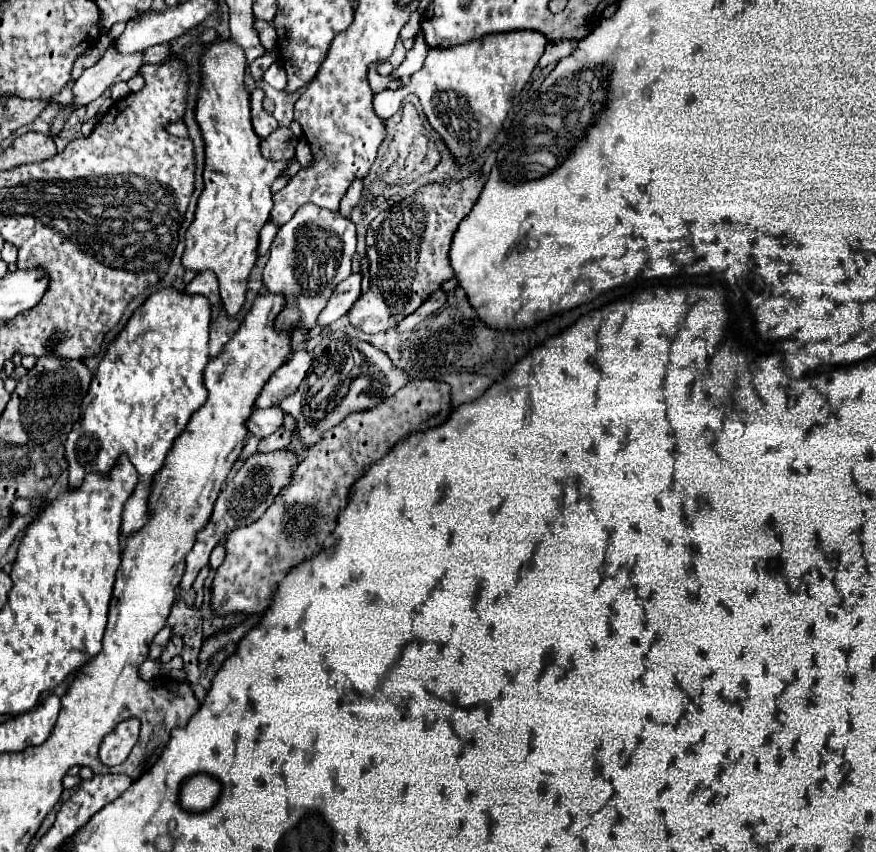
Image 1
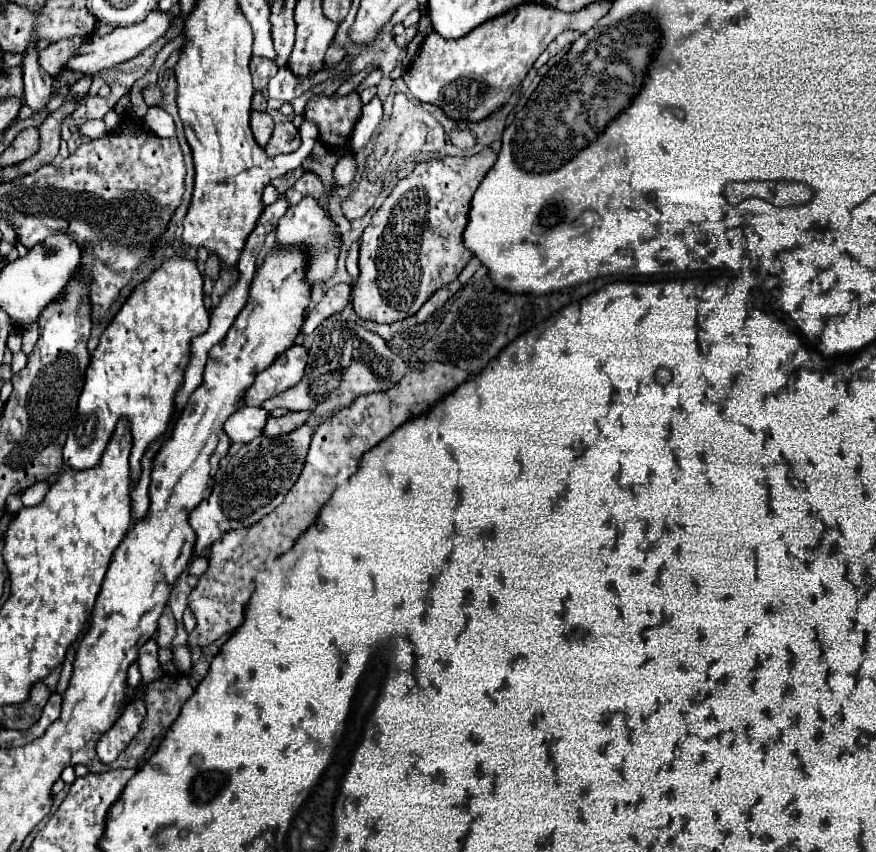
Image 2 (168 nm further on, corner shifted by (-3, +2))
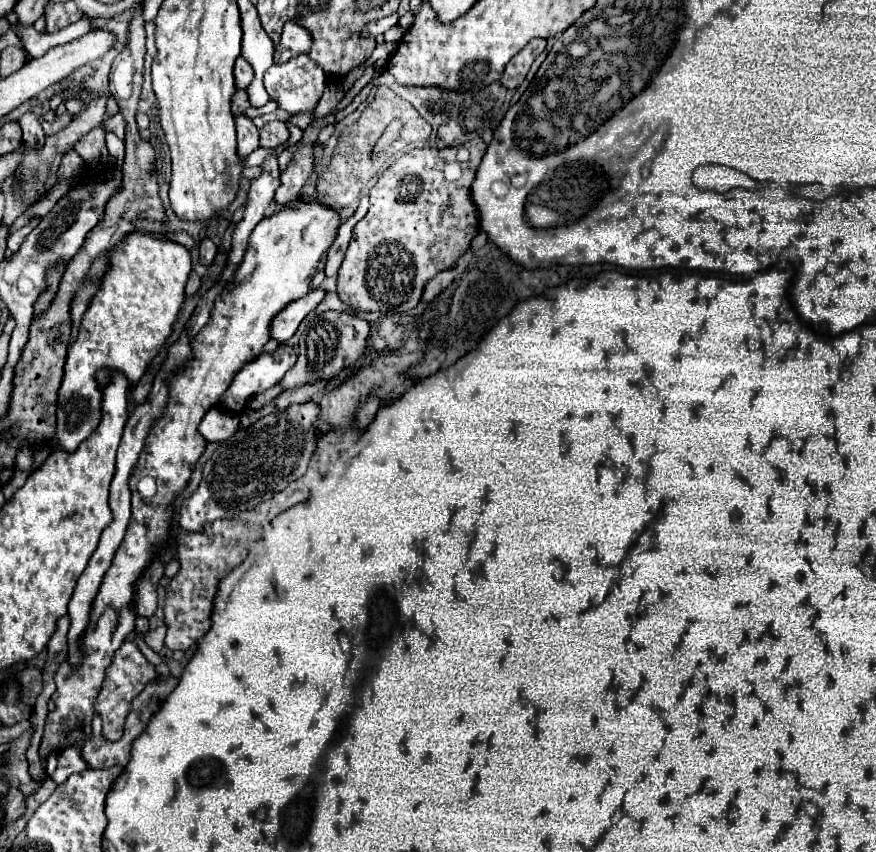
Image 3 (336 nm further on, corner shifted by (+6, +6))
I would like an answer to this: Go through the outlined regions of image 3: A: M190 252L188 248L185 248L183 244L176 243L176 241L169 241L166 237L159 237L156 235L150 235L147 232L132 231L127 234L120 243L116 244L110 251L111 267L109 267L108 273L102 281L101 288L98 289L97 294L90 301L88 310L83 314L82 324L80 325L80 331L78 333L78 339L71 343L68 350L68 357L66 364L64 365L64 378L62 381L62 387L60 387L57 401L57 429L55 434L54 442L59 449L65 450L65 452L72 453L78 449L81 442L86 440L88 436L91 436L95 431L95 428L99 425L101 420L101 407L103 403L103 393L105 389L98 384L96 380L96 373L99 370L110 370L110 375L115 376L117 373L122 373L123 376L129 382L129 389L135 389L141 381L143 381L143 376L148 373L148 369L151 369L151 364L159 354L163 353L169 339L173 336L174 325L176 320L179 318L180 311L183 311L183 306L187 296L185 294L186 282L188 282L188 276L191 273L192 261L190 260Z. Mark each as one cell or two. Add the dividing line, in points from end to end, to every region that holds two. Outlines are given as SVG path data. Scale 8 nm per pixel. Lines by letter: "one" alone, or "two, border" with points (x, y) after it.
A: one

